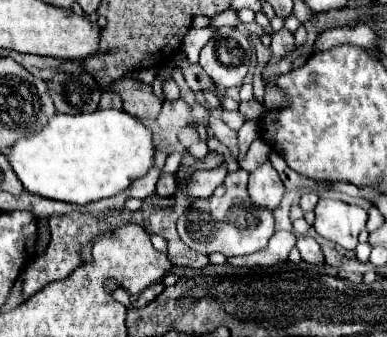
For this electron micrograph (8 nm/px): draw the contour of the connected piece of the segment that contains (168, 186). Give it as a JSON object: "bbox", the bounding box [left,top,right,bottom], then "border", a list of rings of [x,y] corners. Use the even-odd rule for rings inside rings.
{"bbox":[157,174,175,196],"border":[[[163,174],[157,182],[159,196],[171,196],[175,192],[175,174]]]}

